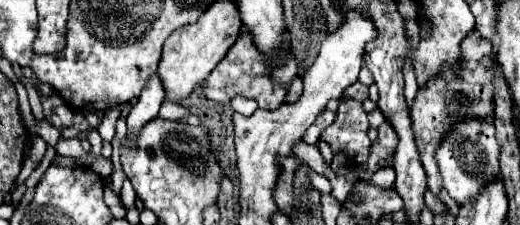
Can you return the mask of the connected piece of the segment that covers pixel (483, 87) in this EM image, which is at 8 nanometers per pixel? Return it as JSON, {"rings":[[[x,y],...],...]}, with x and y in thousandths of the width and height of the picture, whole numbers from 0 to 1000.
{"rings":[[[906,133],[894,178],[887,187],[887,258],[883,258],[883,311],[871,311],[863,284],[852,284],[848,320],[821,356],[817,382],[802,400],[802,427],[790,471],[790,533],[794,533],[794,587],[798,587],[798,640],[810,684],[810,729],[821,764],[821,827],[833,853],[833,871],[844,889],[844,853],[852,836],[848,818],[848,764],[837,711],[840,649],[848,622],[863,596],[863,578],[879,542],[894,533],[929,533],[948,551],[948,498],[952,498],[952,436],[948,436],[948,293],[952,293],[952,204],[925,169],[917,133]]]}

